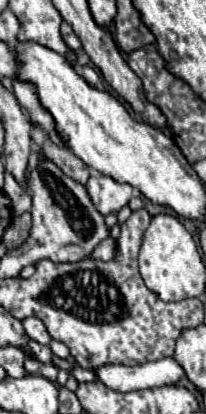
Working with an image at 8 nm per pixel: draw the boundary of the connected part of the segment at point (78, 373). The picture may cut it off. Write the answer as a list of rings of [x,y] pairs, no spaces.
[[[73,357],[70,358],[72,359],[68,359],[68,361],[72,364],[72,366],[74,366],[72,372],[70,372],[70,375],[73,376],[78,382],[93,382],[97,380],[92,370],[80,368],[79,364],[75,361],[75,359]]]

